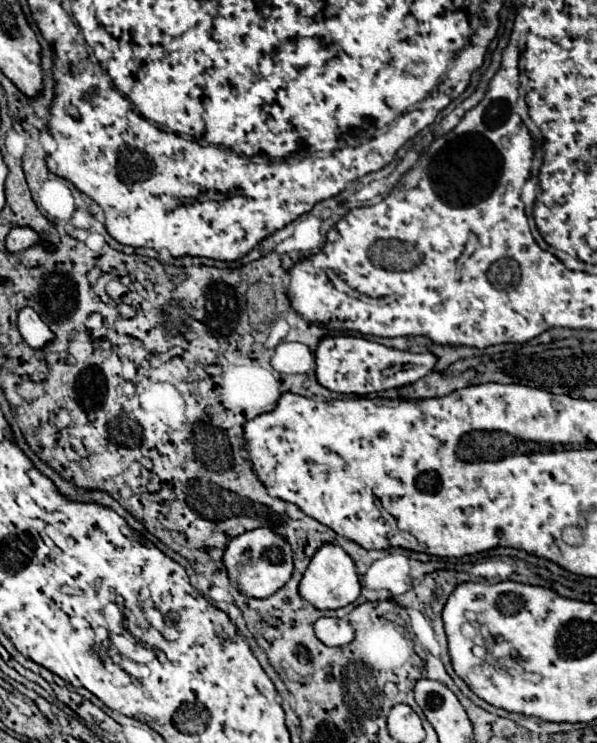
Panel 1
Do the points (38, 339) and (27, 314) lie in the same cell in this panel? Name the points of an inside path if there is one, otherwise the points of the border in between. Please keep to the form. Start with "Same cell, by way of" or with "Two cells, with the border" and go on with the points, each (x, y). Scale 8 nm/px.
Same cell, by way of (32, 330)

